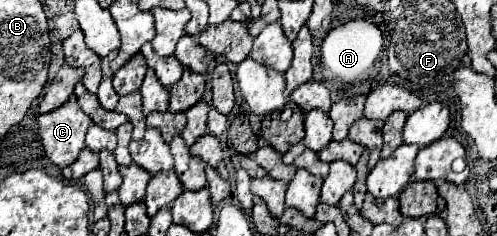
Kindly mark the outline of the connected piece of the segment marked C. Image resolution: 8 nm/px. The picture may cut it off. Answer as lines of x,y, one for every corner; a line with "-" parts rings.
74,96
54,112
40,114
38,126
46,156
60,168
72,164
78,152
86,146
84,134
90,124
90,116
78,108
78,100
74,100

